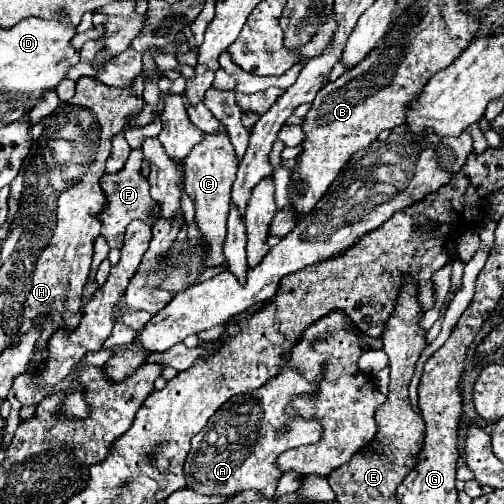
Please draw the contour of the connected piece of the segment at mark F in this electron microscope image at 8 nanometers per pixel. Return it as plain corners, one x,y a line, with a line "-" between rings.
133,149
129,155
129,161
125,163
125,169
121,169
121,173
115,175
103,175
101,177
101,189
105,193
105,207
99,213
99,221
101,221
101,235
105,237
105,241
109,243
109,247
117,247
121,249
123,245
123,237
125,237
125,229
133,219
139,221
147,221
151,217
151,211
155,207
155,201
149,195
149,181
147,177
141,173
143,167
143,151
141,149

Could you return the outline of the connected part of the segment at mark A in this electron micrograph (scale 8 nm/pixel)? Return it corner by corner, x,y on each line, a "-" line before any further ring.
285,369
277,377
273,377
273,381
267,381
263,387
251,393
241,393
241,395
231,397
209,419
209,425
205,425
205,429
201,429
197,437
193,437
191,451
185,463
187,485
193,491
203,493
203,495
229,495
241,489
261,489
265,497
273,497
277,491
277,481
283,475
281,469
277,467
277,457
283,451
289,451
301,445
309,445
309,443
317,443
321,439
321,423
317,419
303,419
301,415
289,417
285,413
285,407
289,405
291,399
295,399
297,395
315,395
317,387
319,385
315,381
307,381
299,373
299,369

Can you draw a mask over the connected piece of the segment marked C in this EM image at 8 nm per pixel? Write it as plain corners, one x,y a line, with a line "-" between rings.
221,125
217,135
205,135
205,141
201,141
183,163
185,163
185,191
195,203
195,221
203,245
207,249
205,267
221,267
221,265
227,267
227,259
223,255
223,243
227,237
227,215
231,207
229,193
237,173
237,159
225,127

